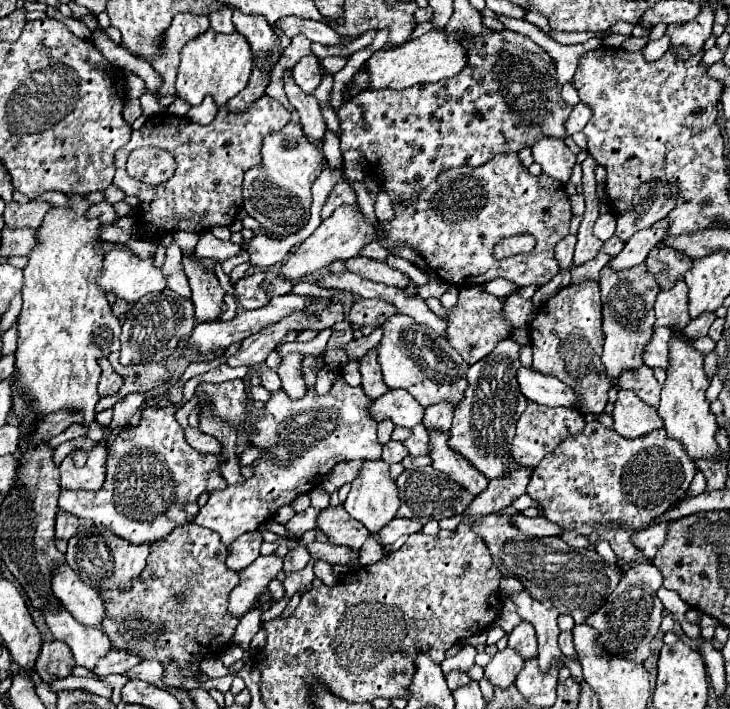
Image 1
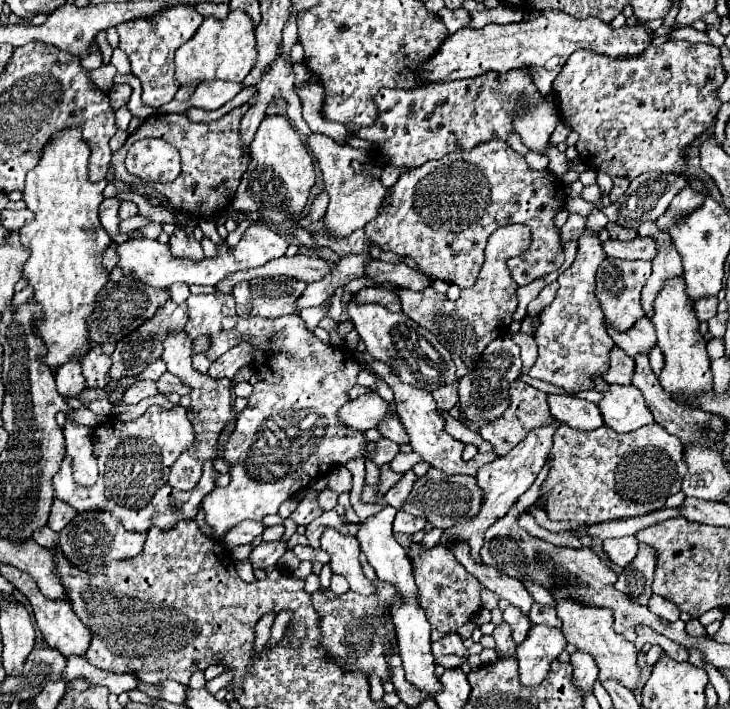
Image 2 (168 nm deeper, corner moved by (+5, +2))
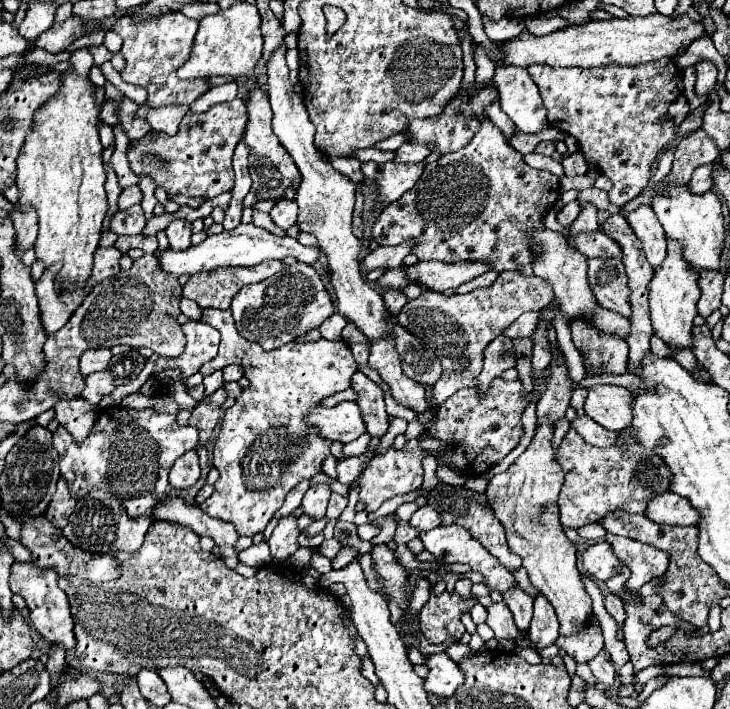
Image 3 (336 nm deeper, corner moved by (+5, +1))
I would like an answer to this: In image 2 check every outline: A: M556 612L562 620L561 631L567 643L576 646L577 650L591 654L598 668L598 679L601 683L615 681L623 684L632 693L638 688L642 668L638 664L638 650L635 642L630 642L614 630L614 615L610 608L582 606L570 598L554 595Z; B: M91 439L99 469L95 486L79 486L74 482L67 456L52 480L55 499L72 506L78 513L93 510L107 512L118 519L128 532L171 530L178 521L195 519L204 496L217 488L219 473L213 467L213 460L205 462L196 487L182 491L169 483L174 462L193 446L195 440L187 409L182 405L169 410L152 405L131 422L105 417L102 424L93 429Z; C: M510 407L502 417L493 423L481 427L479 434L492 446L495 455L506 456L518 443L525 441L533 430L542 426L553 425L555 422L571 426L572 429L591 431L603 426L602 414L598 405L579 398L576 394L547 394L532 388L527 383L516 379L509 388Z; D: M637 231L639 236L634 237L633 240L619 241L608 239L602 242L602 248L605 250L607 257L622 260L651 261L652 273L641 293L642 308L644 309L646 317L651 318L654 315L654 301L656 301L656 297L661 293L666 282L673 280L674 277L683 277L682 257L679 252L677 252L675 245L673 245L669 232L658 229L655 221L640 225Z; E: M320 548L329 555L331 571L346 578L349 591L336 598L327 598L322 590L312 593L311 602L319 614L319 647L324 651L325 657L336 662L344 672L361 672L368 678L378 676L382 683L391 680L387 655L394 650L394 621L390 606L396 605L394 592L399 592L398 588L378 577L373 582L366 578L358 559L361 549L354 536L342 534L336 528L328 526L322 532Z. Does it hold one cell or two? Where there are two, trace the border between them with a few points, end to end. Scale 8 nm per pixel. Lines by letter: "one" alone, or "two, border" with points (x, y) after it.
A: one
B: one
C: two, border (547, 395), (546, 402), (549, 413), (557, 420)
D: two, border (639, 235), (649, 235), (657, 243), (657, 252), (651, 260)
E: two, border (370, 583), (373, 585), (374, 591), (367, 595), (353, 590), (349, 591)

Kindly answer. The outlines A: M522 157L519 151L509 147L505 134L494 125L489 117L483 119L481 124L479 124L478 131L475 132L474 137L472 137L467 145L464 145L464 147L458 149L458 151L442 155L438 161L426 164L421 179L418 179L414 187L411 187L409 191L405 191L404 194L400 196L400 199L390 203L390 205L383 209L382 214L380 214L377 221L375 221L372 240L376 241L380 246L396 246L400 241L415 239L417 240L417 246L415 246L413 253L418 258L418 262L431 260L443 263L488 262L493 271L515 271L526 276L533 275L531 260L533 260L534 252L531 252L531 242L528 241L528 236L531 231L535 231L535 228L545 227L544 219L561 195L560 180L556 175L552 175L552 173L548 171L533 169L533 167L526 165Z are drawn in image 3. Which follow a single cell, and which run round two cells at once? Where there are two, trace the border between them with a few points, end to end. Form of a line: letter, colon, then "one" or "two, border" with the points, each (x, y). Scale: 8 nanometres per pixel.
A: one

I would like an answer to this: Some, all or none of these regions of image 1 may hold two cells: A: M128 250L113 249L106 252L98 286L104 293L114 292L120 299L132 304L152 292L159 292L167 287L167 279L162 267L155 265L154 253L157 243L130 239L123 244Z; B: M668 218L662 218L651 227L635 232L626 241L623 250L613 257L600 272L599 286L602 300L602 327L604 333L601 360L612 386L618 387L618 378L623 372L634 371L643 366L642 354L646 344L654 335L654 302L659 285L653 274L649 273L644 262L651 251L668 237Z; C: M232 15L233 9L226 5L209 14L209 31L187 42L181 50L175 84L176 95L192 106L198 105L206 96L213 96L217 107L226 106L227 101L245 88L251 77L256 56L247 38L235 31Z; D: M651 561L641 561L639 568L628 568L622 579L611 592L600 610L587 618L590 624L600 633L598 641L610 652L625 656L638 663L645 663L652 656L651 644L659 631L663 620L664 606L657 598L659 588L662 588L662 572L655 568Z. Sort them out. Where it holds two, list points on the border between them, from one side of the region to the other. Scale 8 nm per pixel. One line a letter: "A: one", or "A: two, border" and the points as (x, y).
A: two, border (128, 249), (143, 258), (153, 256)
B: two, border (643, 263), (622, 270), (606, 267)
C: two, border (210, 29), (223, 33), (236, 31)
D: one

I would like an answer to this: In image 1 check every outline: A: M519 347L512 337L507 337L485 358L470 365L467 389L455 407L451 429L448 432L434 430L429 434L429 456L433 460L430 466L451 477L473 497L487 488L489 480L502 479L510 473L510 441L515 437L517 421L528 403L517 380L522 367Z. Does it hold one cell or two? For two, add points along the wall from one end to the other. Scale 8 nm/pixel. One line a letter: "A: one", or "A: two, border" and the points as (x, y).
A: two, border (448, 431), (447, 444), (489, 479)

